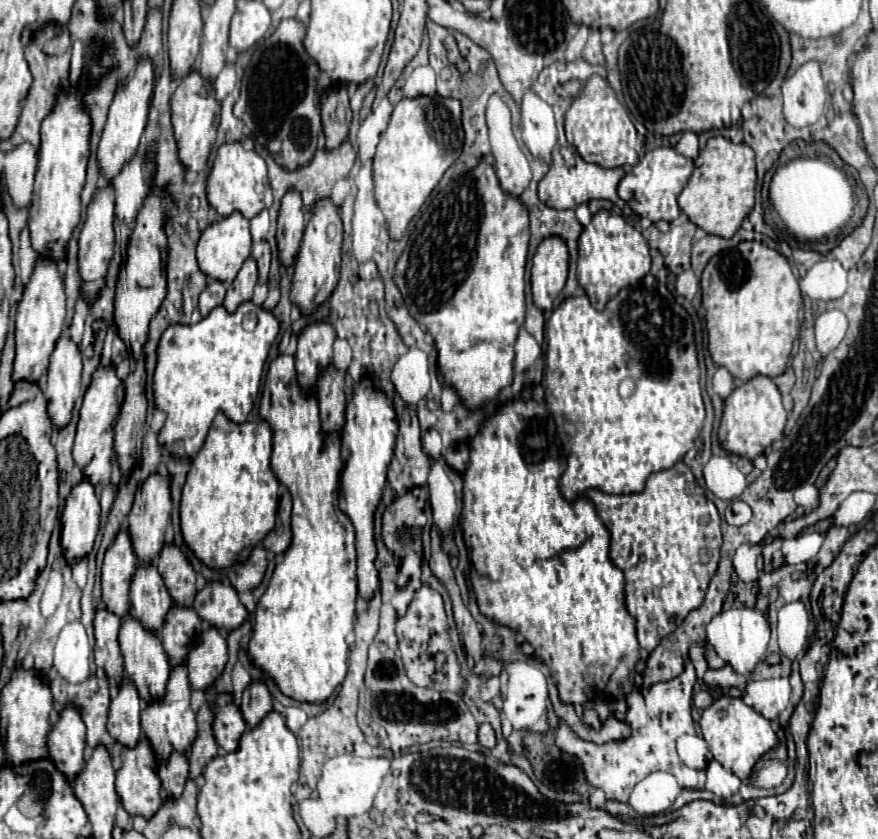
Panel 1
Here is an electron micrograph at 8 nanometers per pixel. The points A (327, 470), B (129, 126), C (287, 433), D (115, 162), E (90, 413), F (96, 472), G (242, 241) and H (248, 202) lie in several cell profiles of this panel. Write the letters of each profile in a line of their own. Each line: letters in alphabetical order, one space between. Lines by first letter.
A C
B D
E F
G
H

